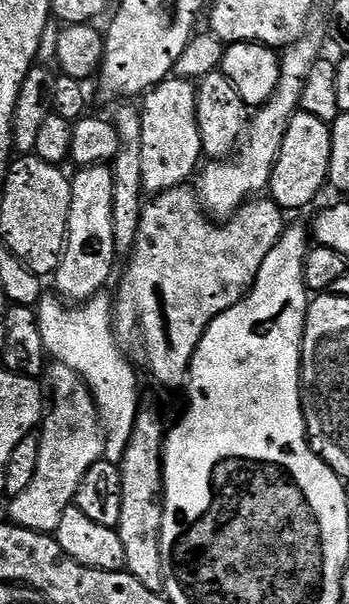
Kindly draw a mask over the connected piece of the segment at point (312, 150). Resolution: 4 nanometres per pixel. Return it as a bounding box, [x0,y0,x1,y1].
[267,110,333,211]

